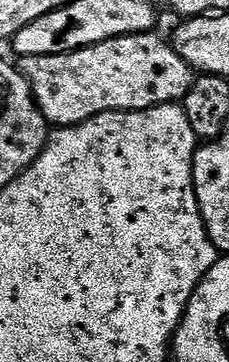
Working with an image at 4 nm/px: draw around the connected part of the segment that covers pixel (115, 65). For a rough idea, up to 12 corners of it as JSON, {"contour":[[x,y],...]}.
{"contour":[[123,35],[18,70],[53,128],[180,103],[167,38]]}

